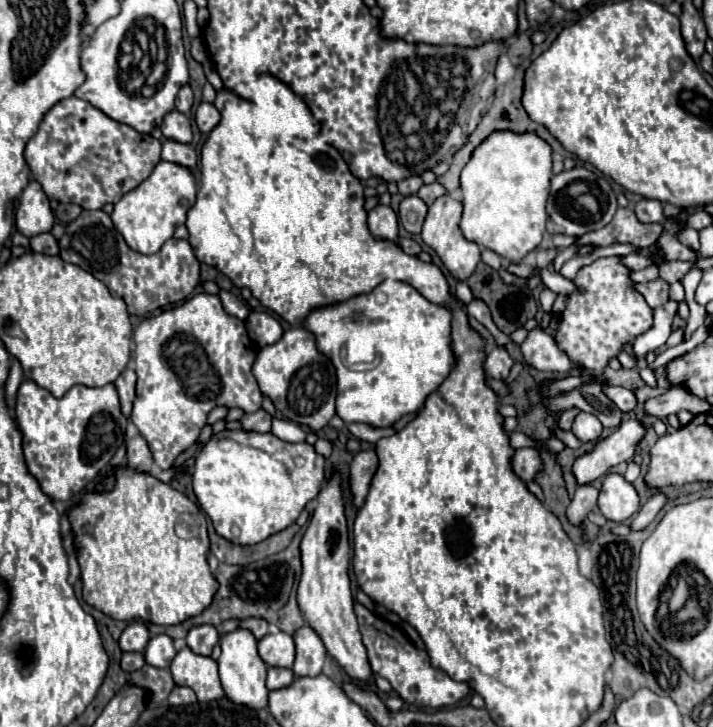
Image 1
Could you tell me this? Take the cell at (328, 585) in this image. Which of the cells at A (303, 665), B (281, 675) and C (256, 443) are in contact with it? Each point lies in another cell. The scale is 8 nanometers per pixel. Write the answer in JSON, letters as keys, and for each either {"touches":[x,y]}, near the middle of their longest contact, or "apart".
{"A":{"touches":[319,640]},"B":"apart","C":{"touches":[319,491]}}

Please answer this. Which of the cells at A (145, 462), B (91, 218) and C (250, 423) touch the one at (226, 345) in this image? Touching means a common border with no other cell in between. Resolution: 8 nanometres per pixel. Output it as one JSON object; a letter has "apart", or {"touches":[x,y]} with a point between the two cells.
{"A":{"touches":[149,447]},"B":{"touches":[171,305]},"C":{"touches":[252,412]}}

